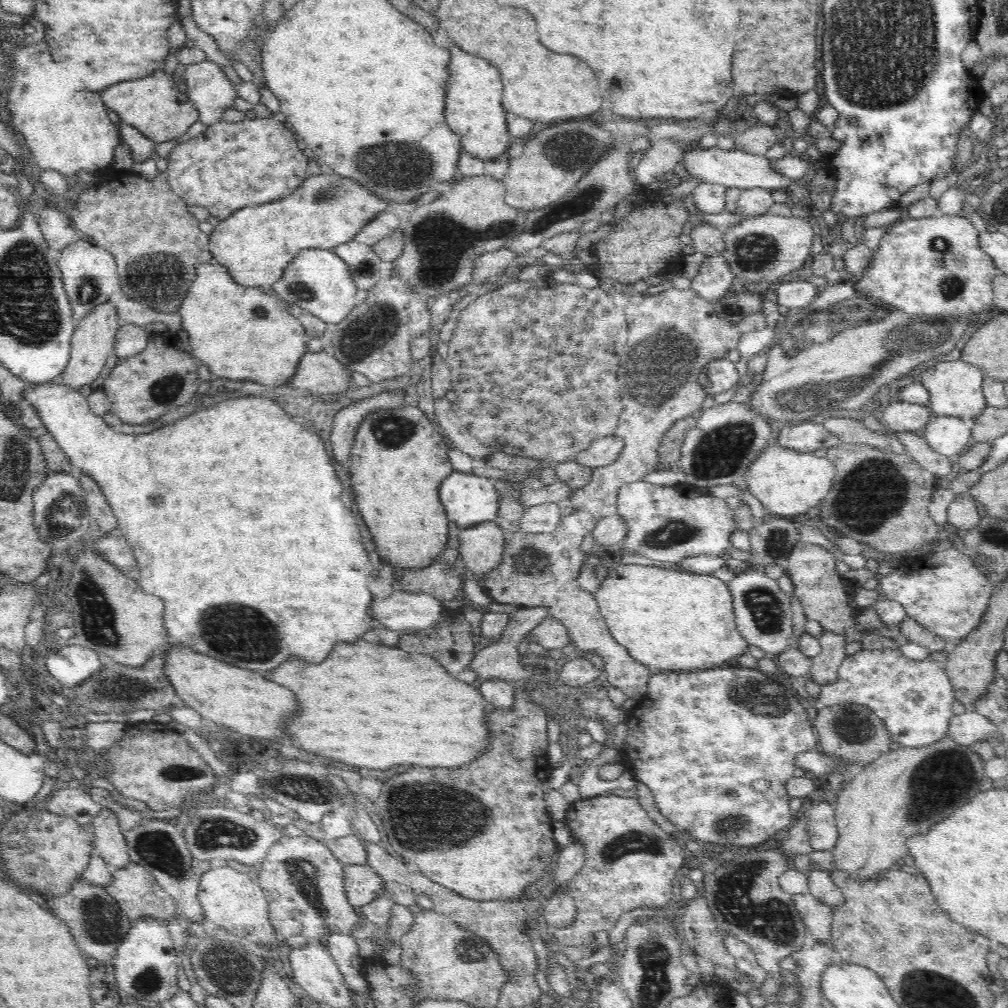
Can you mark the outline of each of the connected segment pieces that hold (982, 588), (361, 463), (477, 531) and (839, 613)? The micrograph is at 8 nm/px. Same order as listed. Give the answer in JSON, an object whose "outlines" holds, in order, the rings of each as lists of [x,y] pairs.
{"outlines":[[[[954,547],[946,549],[944,562],[938,566],[918,570],[898,567],[890,574],[879,577],[879,582],[884,598],[899,602],[908,617],[941,636],[950,645],[962,641],[978,626],[995,587],[994,581],[977,569],[968,554],[958,552]]],[[[402,406],[388,410],[370,412],[356,431],[354,446],[348,462],[350,468],[350,484],[356,496],[360,514],[368,524],[378,554],[388,560],[394,568],[415,569],[428,566],[438,561],[448,540],[448,519],[439,497],[440,483],[452,474],[450,463],[449,441],[434,430],[427,416],[417,407]]],[[[493,521],[462,529],[459,534],[460,556],[480,582],[485,574],[499,565],[505,533]]],[[[802,540],[792,547],[787,564],[784,566],[794,585],[794,594],[801,601],[807,620],[819,622],[824,630],[844,634],[854,628],[858,612],[862,608],[854,602],[855,591],[836,569],[836,560],[830,551]]]]}

